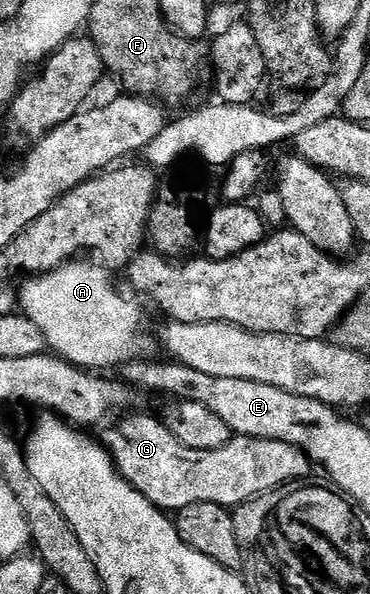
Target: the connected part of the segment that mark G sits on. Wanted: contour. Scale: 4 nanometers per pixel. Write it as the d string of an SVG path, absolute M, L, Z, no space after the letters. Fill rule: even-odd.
M130 416L117 422L118 438L112 444L118 474L163 511L177 511L192 503L237 507L281 485L309 478L312 469L305 451L276 439L234 435L224 447L193 449L182 445L161 420Z

